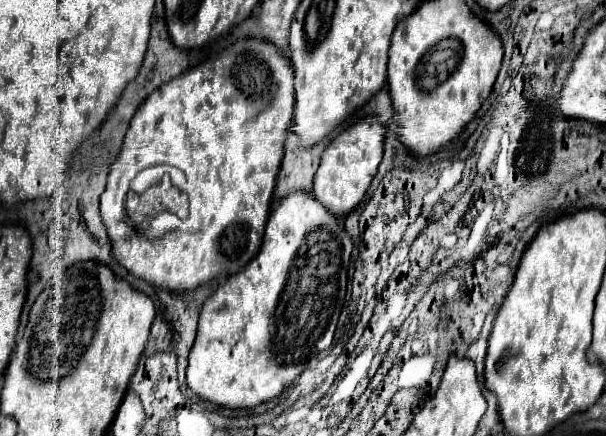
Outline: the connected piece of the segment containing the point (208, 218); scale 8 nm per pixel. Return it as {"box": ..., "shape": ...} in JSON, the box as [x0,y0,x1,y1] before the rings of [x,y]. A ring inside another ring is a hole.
{"box":[101,38,295,292],"shape":[[[263,38],[237,40],[217,58],[197,64],[157,88],[133,116],[121,152],[107,176],[107,188],[101,194],[101,218],[109,232],[115,260],[137,278],[177,292],[189,292],[219,274],[229,276],[243,270],[261,246],[293,106],[295,92],[291,62],[277,46]],[[157,164],[175,166],[187,176],[185,189],[189,194],[189,216],[181,219],[168,212],[158,213],[151,218],[145,231],[151,246],[137,246],[137,242],[129,242],[135,228],[125,220],[125,194],[129,192],[131,180],[141,170]]]}

